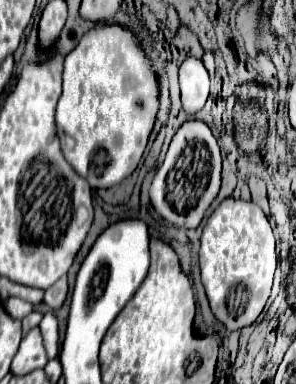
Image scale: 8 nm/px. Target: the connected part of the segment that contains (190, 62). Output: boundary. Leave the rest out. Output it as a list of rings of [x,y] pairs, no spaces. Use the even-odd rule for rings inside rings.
[[[186,58],[180,66],[182,106],[188,114],[196,114],[208,100],[210,78],[204,64],[196,58]]]

